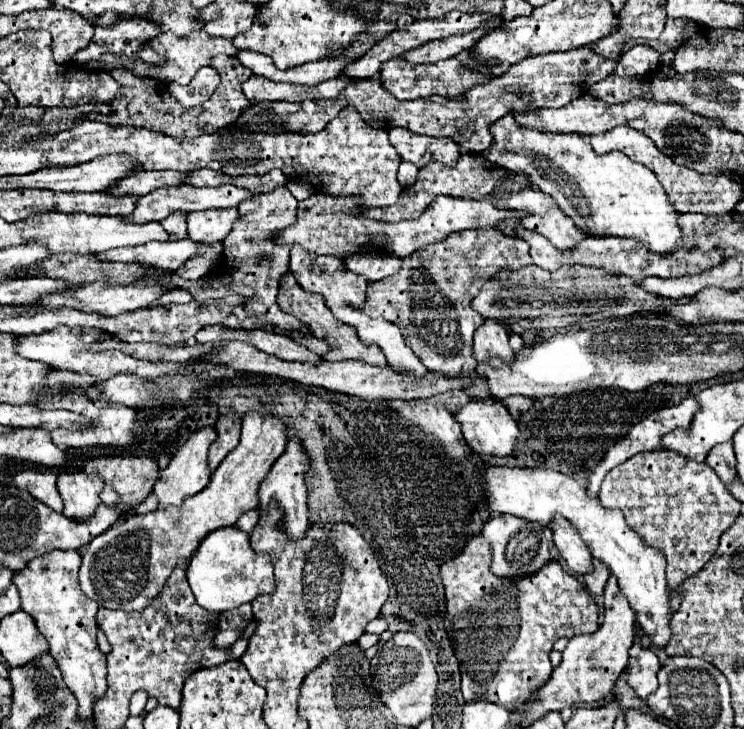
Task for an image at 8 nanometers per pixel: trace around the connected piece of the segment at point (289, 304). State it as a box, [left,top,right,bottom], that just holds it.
[279,272,385,364]

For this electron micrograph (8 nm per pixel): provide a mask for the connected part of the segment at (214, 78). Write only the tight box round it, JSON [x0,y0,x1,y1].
[169,66,219,108]

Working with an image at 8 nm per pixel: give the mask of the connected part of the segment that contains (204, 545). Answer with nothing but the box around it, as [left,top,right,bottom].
[187,526,275,612]

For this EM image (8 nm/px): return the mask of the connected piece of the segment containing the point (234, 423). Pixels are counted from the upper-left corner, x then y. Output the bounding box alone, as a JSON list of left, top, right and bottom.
[211,412,241,470]

